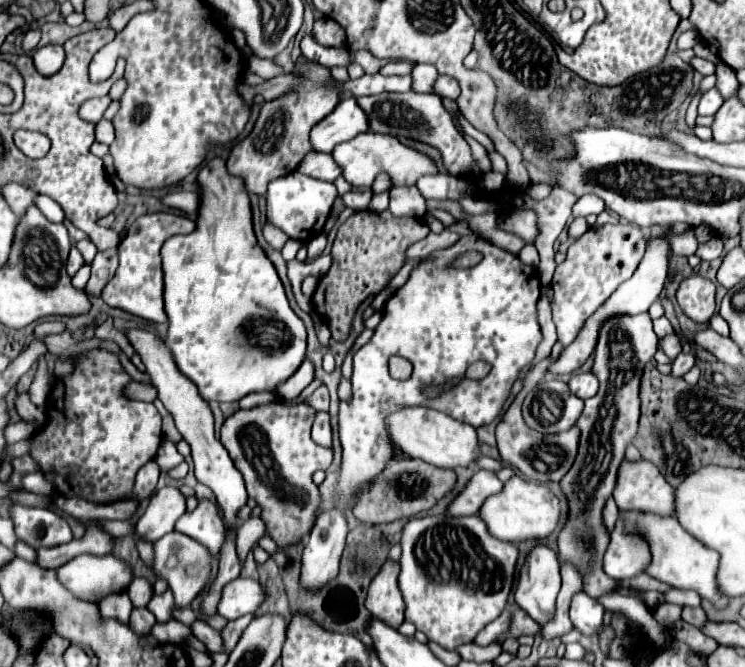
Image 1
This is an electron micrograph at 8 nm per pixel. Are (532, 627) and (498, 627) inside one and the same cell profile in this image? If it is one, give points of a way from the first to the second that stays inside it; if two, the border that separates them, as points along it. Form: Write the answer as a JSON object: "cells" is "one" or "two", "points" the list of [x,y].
{"cells":"two","points":[[498,642],[498,640],[502,636],[504,636],[504,634],[506,634],[506,632],[509,631],[509,629],[511,628],[512,609]]}

